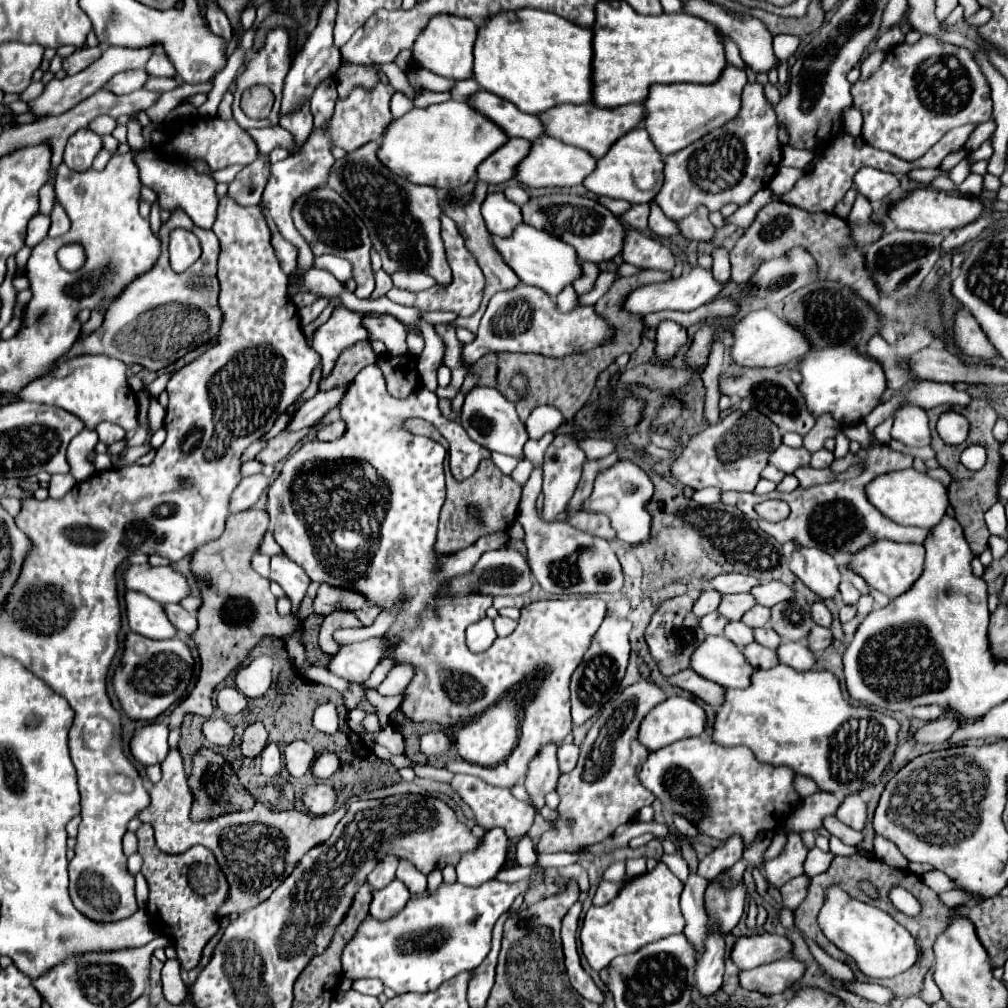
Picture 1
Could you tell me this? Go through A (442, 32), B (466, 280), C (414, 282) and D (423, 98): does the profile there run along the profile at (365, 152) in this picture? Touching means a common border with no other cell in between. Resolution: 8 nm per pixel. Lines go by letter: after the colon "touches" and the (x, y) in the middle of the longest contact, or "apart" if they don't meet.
A: apart
B: touches (445, 252)
C: touches (419, 270)
D: apart

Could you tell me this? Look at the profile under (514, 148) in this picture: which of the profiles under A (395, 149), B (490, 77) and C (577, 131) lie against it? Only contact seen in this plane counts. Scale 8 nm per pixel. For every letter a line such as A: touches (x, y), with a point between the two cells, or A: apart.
A: touches (489, 155)
B: apart
C: apart

